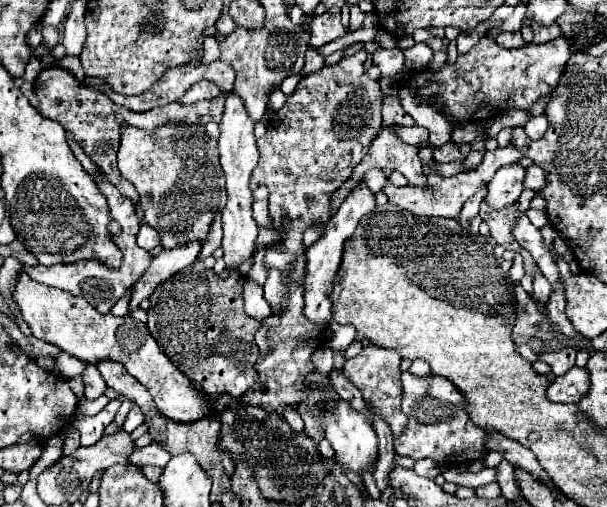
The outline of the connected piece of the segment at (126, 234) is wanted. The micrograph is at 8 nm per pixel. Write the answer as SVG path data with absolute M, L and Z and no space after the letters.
M100 168L98 170L98 176L94 178L96 186L100 188L100 192L106 196L108 200L108 206L110 206L110 216L112 220L116 220L122 228L120 234L112 236L114 244L122 250L122 266L120 268L110 268L106 266L104 262L100 262L98 258L88 258L88 260L80 260L80 262L74 262L74 264L56 264L56 266L26 266L26 274L44 284L44 286L52 286L52 288L62 288L66 292L72 292L74 296L84 296L98 312L102 314L108 314L112 310L112 306L126 294L126 290L136 282L140 280L140 276L144 276L144 272L148 270L148 266L152 264L152 258L148 252L144 252L142 248L138 248L136 244L136 234L140 230L140 218L136 216L136 210L134 210L134 204L130 198L126 198L124 194L120 194L120 190L116 186L112 186L108 182L108 178L104 176L104 172Z

